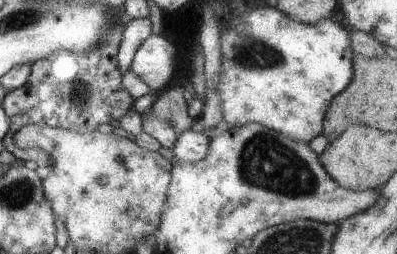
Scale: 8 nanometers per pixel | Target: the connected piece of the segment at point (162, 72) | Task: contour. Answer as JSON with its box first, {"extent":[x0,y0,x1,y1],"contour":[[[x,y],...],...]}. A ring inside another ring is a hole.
{"extent":[130,34,177,93],"contour":[[[151,34],[139,45],[130,71],[142,79],[152,93],[163,93],[172,81],[177,49],[161,34]]]}

